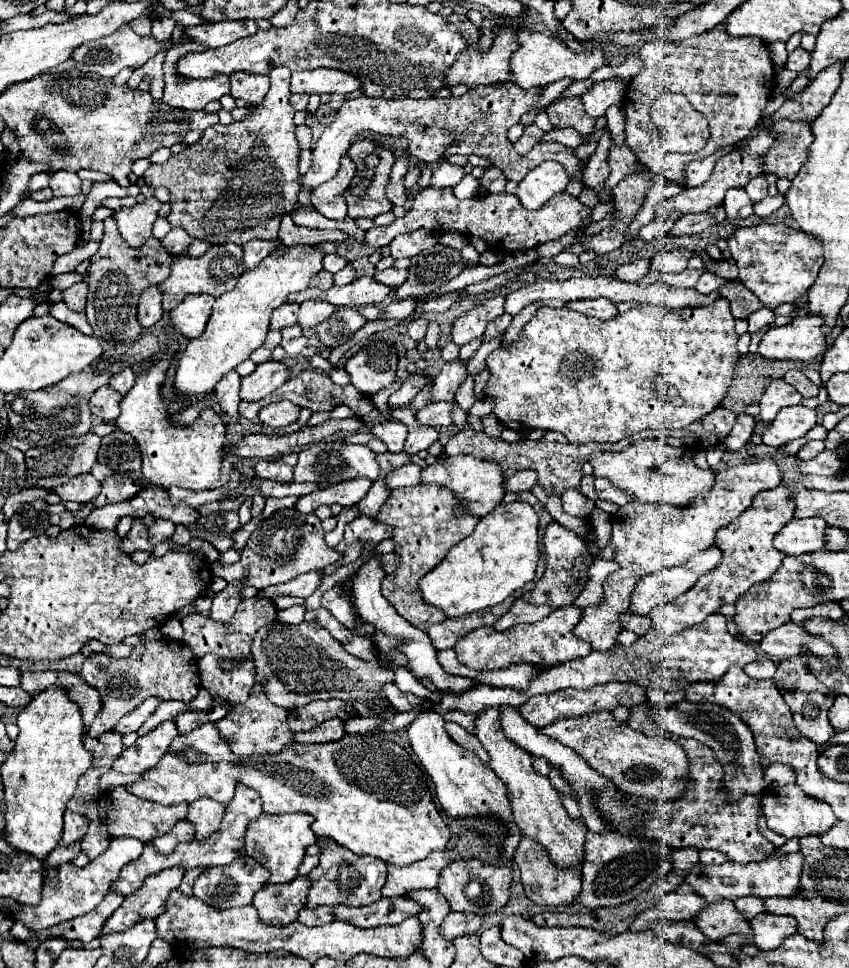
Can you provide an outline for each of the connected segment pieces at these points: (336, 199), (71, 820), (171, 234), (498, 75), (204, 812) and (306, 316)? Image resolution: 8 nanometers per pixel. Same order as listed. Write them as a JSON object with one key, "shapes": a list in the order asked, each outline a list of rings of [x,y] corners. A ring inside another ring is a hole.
{"shapes":[[[[346,153],[340,159],[340,169],[338,169],[336,177],[310,193],[312,207],[330,219],[346,217],[346,201],[342,197],[344,197],[346,187],[354,179],[354,175],[356,175],[356,165]]],[[[66,811],[64,815],[64,835],[62,835],[62,841],[60,845],[66,847],[78,839],[82,839],[88,831],[88,817],[82,815],[82,813],[74,813],[74,811]]],[[[176,227],[176,229],[170,229],[168,231],[168,235],[162,239],[162,245],[164,245],[164,249],[170,253],[170,255],[180,255],[180,253],[184,253],[186,249],[188,249],[188,245],[192,243],[192,239],[188,237],[188,233],[184,231],[184,229],[180,229],[180,227]]],[[[450,15],[448,17],[450,23],[454,25],[462,25],[462,33],[466,35],[466,39],[470,41],[470,47],[460,53],[460,57],[456,59],[456,63],[448,69],[446,73],[446,87],[454,87],[458,83],[466,83],[470,87],[476,87],[476,85],[490,85],[490,83],[508,83],[510,81],[510,57],[512,53],[518,49],[518,43],[516,43],[516,31],[510,29],[510,27],[502,27],[500,29],[500,35],[494,39],[494,47],[492,51],[488,53],[478,53],[476,51],[476,45],[478,45],[478,31],[474,27],[474,23],[466,17],[460,17],[460,15]]],[[[202,797],[190,803],[186,819],[190,819],[196,825],[196,839],[206,839],[220,827],[224,813],[226,807],[222,803]]],[[[304,301],[300,305],[300,313],[298,313],[298,325],[302,329],[314,329],[316,325],[320,325],[324,319],[328,319],[332,315],[336,307],[326,303],[326,301]]]]}

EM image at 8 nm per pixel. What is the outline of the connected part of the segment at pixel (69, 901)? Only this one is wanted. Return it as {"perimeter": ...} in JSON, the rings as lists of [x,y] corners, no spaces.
{"perimeter":[[[114,837],[114,839],[110,839],[110,847],[98,859],[90,861],[86,867],[80,869],[74,863],[64,863],[58,871],[58,881],[44,883],[42,901],[38,905],[26,905],[26,907],[20,905],[20,911],[16,913],[14,919],[22,921],[32,931],[42,931],[42,929],[58,925],[66,919],[92,911],[108,893],[110,883],[114,883],[114,879],[118,879],[118,873],[122,871],[122,867],[140,857],[142,847],[144,847],[144,843],[134,837]]]}

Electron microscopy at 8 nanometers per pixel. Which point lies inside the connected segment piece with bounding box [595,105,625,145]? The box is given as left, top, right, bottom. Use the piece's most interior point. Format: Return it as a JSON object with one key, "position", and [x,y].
{"position":[615,116]}

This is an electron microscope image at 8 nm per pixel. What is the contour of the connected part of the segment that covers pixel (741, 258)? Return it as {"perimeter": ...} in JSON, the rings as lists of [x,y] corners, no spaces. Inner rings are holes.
{"perimeter":[[[752,225],[736,229],[728,237],[728,249],[738,267],[738,279],[768,307],[776,309],[782,303],[794,303],[804,295],[822,267],[822,245],[816,235],[788,225]]]}

